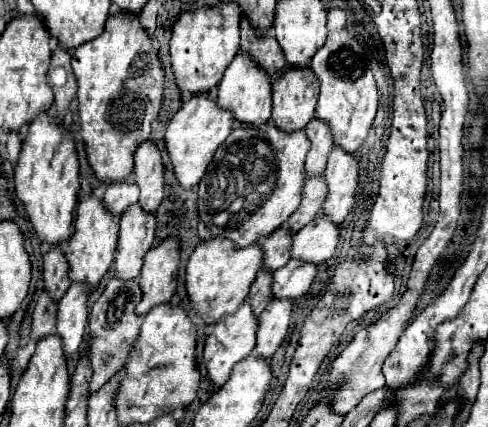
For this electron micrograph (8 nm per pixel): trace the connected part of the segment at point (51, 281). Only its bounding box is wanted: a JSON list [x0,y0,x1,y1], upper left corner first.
[43,247,71,303]

